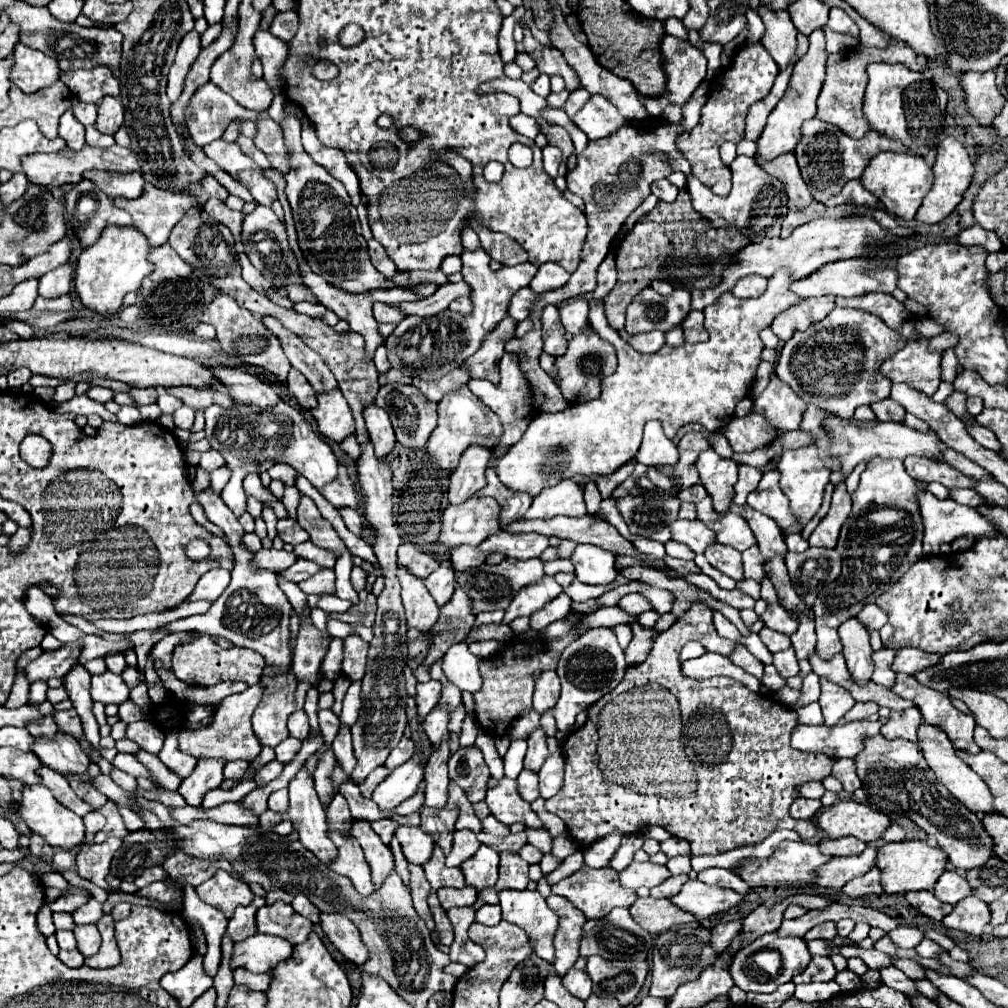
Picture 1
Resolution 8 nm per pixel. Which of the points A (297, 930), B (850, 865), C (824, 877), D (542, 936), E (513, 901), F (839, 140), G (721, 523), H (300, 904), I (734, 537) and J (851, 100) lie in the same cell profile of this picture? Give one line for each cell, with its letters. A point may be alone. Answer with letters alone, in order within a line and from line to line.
A
B C
D E
F
G I
H
J

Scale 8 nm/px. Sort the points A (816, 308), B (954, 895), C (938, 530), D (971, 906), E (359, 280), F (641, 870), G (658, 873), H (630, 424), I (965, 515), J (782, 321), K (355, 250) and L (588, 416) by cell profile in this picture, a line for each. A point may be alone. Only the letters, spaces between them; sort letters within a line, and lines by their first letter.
A J
B
C I
D
E K
F G
H L

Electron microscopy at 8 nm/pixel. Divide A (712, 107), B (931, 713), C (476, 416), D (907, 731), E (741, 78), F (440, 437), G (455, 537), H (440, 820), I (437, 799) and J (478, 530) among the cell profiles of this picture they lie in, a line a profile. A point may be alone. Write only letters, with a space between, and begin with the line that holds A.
A E
B
C F
D
G J
H
I

